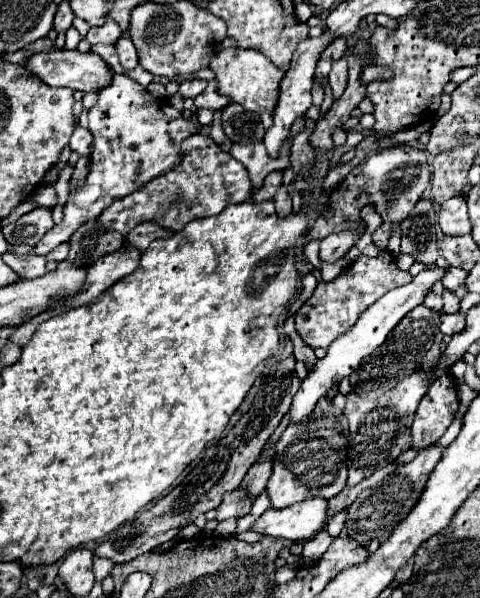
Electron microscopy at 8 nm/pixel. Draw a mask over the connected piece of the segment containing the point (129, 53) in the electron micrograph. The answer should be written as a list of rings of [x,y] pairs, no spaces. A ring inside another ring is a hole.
[[[118,39],[116,41],[116,53],[120,57],[120,65],[126,71],[130,71],[130,69],[134,69],[138,65],[138,55],[136,55],[136,49],[134,49],[130,39]]]

